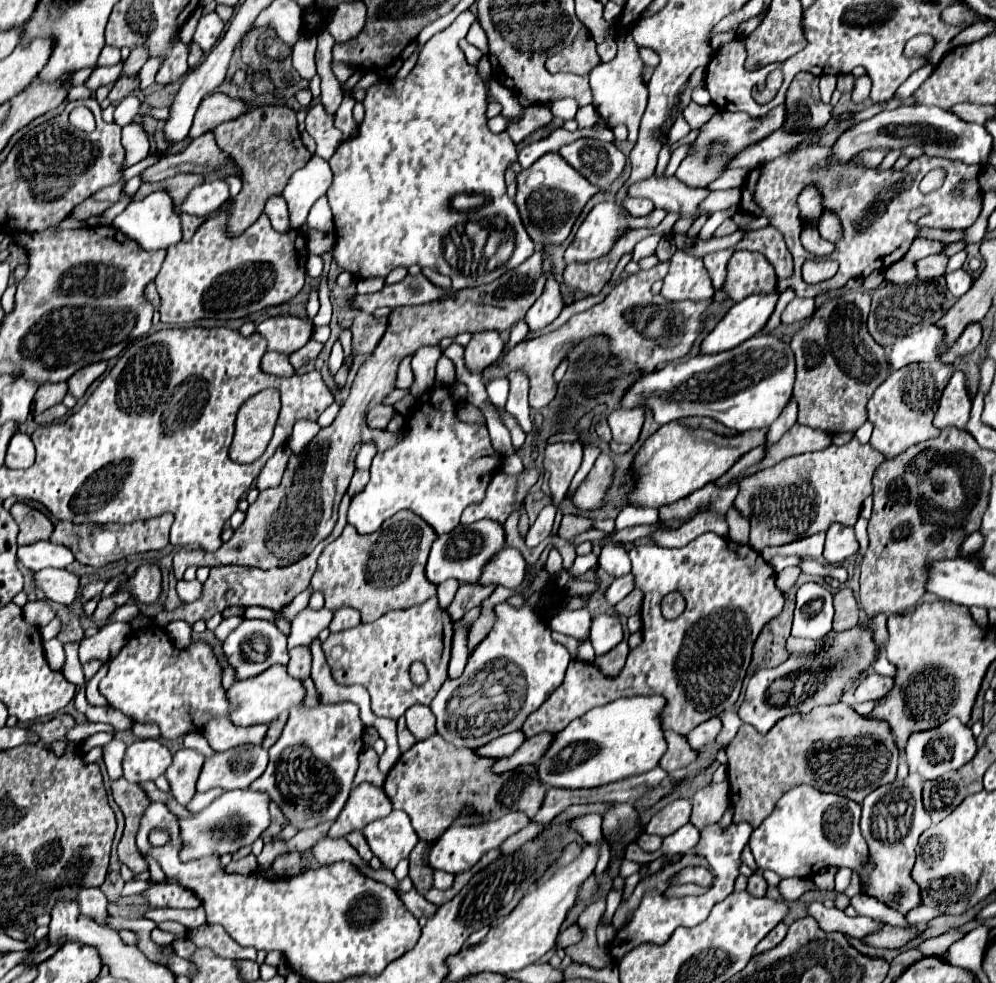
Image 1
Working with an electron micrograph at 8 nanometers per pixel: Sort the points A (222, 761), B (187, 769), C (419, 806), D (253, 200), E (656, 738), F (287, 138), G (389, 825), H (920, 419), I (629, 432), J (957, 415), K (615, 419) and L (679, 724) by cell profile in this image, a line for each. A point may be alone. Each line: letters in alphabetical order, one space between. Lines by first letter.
A
B
C
D F
E
G
H
I K
J
L

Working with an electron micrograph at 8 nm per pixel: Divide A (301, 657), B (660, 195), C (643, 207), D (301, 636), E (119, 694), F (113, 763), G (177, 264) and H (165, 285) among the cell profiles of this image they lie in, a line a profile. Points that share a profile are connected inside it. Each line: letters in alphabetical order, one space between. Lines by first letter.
A
B
C
D
E
F
G H

